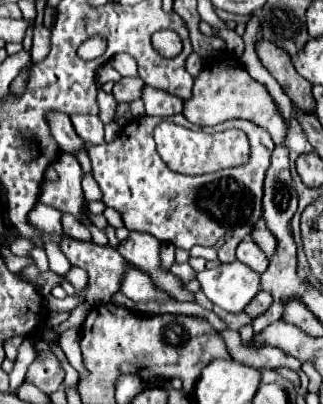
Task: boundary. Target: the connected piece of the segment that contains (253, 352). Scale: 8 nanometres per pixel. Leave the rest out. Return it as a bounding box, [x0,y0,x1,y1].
[221,329,301,371]

